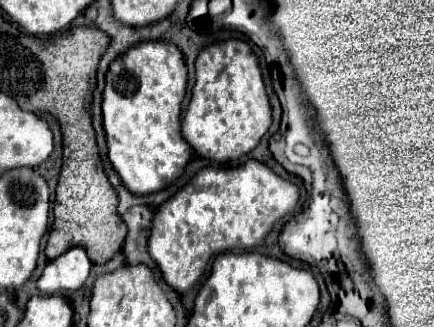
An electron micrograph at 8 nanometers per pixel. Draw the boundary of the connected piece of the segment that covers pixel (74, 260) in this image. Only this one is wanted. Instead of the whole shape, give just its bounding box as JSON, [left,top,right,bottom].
[37,246,91,294]

